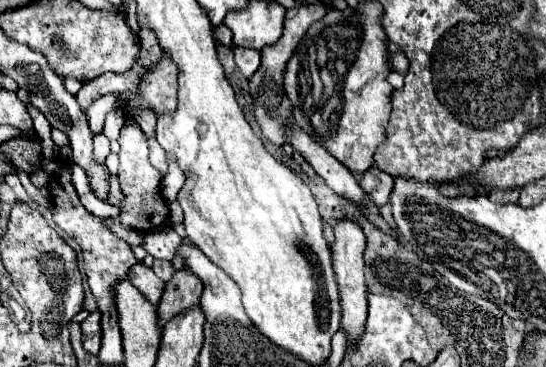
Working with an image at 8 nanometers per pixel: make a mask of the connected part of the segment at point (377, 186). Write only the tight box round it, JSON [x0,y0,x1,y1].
[360,168,394,206]

